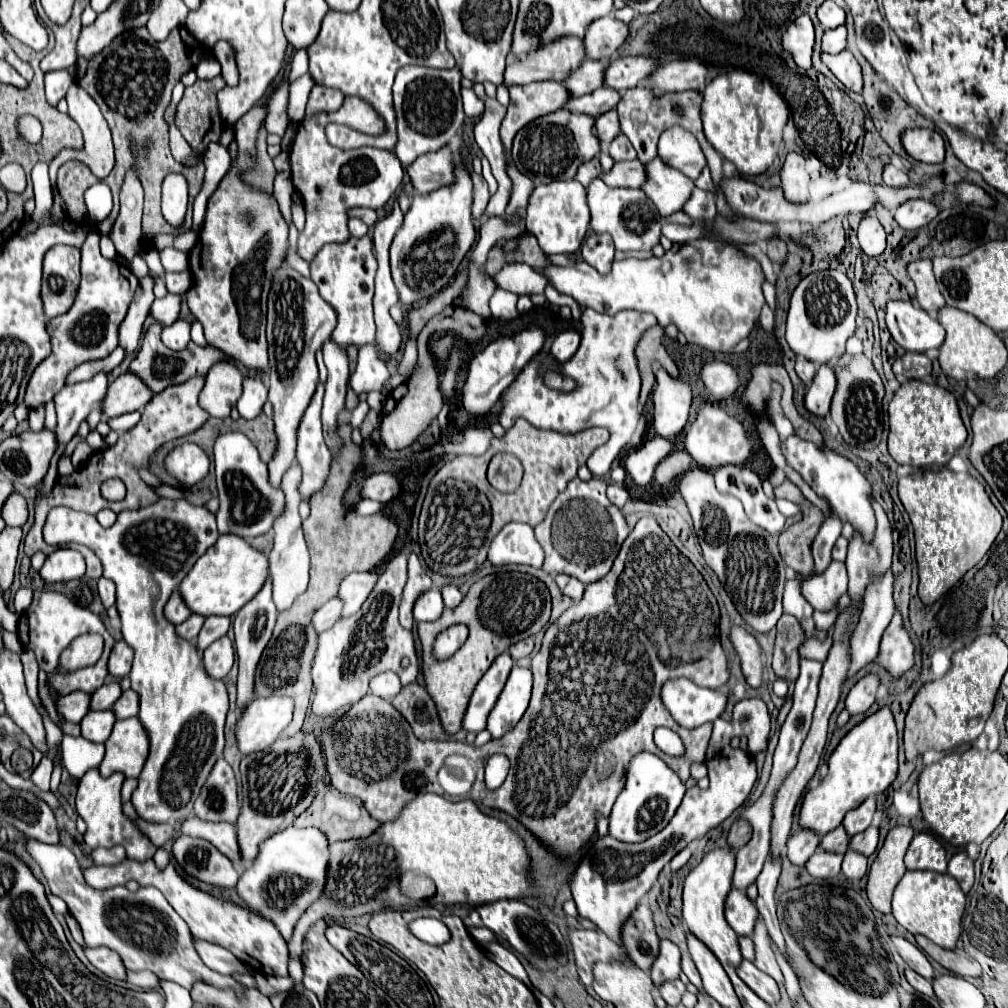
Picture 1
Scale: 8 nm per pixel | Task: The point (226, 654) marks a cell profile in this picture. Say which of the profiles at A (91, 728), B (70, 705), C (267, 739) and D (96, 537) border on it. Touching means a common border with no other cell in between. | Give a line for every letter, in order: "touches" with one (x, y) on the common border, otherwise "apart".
A: apart
B: apart
C: apart
D: touches (206, 671)

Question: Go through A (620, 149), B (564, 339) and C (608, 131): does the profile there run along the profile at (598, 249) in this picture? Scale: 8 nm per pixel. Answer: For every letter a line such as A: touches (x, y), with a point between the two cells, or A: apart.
A: apart
B: apart
C: apart

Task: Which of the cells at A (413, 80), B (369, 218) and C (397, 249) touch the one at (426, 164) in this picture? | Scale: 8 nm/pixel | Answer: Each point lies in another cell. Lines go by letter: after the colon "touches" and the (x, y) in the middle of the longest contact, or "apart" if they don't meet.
A: touches (424, 154)
B: apart
C: touches (442, 186)

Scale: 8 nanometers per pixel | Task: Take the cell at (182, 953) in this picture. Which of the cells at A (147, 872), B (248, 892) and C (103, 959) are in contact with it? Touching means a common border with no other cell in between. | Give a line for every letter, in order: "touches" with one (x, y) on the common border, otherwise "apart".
A: touches (171, 906)
B: apart
C: touches (112, 951)

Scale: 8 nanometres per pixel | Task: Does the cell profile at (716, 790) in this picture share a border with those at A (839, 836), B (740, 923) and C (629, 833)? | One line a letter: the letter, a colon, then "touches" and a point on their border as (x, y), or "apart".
A: apart
B: apart
C: touches (655, 833)

